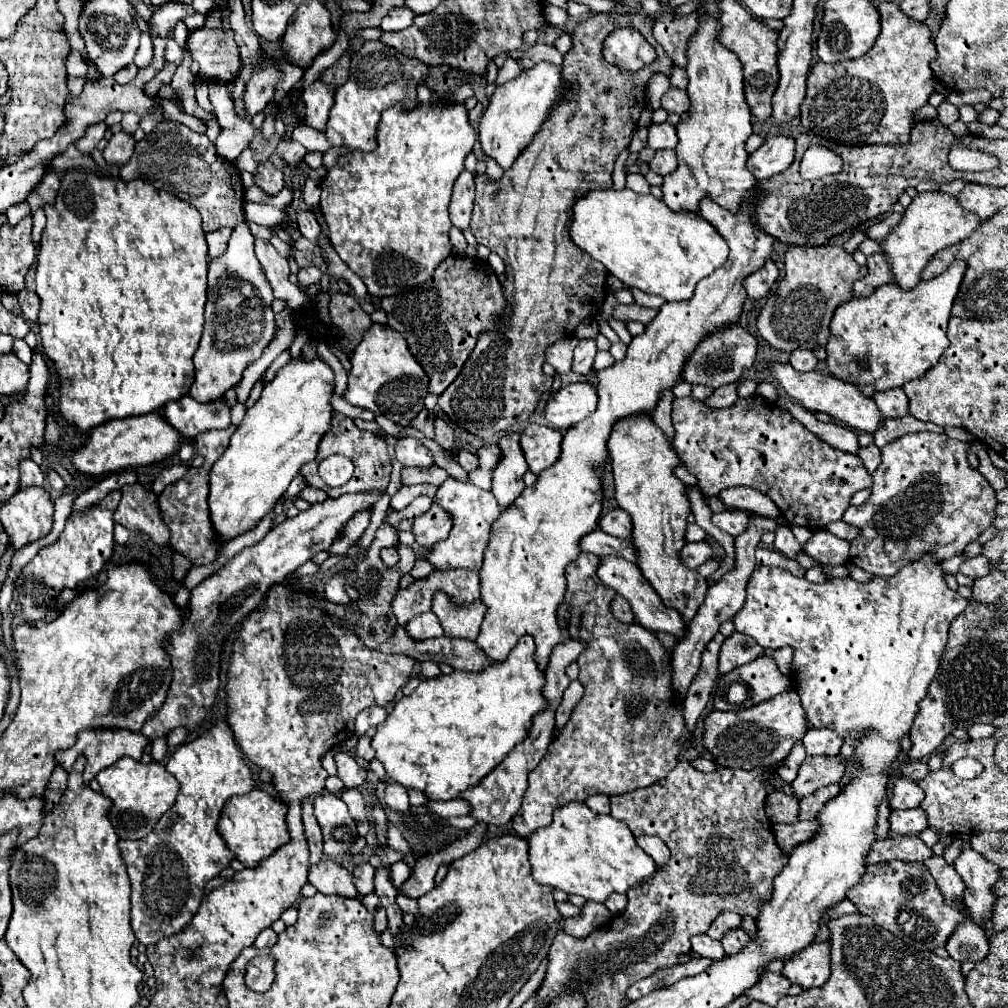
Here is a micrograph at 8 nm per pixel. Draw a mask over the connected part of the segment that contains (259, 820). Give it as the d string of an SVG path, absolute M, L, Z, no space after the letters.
M253 789L251 793L245 793L241 797L235 795L227 799L223 815L217 823L217 831L223 837L225 845L235 853L235 859L239 859L245 867L255 867L261 859L267 859L275 849L289 841L285 813L287 807L281 801L269 797L261 789Z

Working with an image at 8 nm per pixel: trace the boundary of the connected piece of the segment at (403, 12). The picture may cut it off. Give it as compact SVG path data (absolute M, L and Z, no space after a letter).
M395 7L391 9L383 21L381 21L381 29L383 31L401 31L401 29L407 29L415 19L415 13L407 7Z

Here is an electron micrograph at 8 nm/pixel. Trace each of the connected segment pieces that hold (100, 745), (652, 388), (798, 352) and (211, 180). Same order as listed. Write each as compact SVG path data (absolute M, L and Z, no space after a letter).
M97 729L97 731L81 731L79 735L77 735L77 739L79 741L75 741L75 745L73 747L69 747L69 749L65 749L65 751L57 751L55 753L55 761L65 769L65 771L71 771L71 765L75 763L75 759L79 757L79 755L83 755L85 757L85 771L83 771L83 783L85 785L89 785L91 781L93 781L93 777L101 771L101 769L105 769L105 767L109 767L109 765L113 765L117 759L121 759L121 757L133 757L135 761L139 761L141 759L141 755L143 755L143 749L145 749L145 745L149 743L147 741L147 737L143 739L143 735L141 733L131 733L131 731L125 731L125 729L119 729L119 731L109 731L109 729Z
M705 197L699 213L727 241L727 263L715 269L709 277L701 279L691 299L665 303L657 317L647 325L645 333L633 337L627 357L597 373L597 409L587 419L567 429L559 461L543 471L533 487L525 487L519 499L501 511L499 519L493 523L481 567L481 599L487 605L487 615L475 643L495 663L507 659L519 637L531 635L537 645L535 661L541 671L547 669L547 655L551 655L555 645L567 639L555 617L565 595L563 571L581 553L579 539L595 531L601 517L603 491L599 475L601 465L607 461L607 439L613 423L627 415L655 411L659 393L673 389L681 381L685 359L699 341L711 331L739 321L741 307L747 297L743 279L763 267L765 259L771 255L773 237L753 225L747 203L743 203L737 215L731 215L727 209Z
M795 349L791 351L789 365L797 371L813 371L813 367L817 365L817 357L807 349Z
M163 121L155 131L147 133L137 145L129 163L121 169L123 181L143 179L155 189L173 193L189 201L203 217L203 231L217 231L221 227L235 227L243 221L243 183L239 169L227 159L219 157L215 145L205 133L197 133L185 125Z

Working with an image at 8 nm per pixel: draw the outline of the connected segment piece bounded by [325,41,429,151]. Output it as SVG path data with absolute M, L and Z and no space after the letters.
M365 41L361 49L351 55L349 81L335 91L335 105L331 107L325 131L329 143L353 151L375 151L375 131L381 121L381 113L393 107L397 101L403 101L407 109L419 105L417 85L425 83L427 77L429 77L429 67L423 61L405 57L381 41Z

